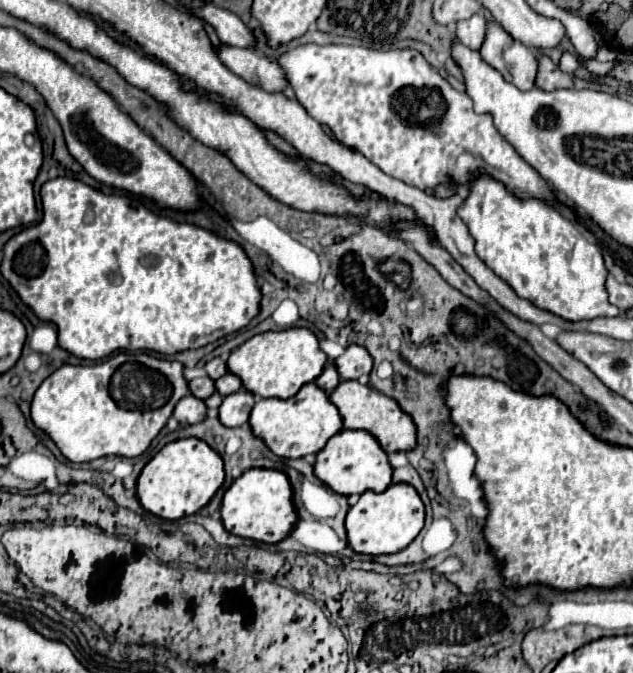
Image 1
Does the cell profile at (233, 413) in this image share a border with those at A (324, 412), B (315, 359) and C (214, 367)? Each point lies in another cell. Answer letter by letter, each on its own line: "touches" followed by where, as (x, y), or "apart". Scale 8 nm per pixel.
A: touches (252, 409)
B: touches (250, 391)
C: apart

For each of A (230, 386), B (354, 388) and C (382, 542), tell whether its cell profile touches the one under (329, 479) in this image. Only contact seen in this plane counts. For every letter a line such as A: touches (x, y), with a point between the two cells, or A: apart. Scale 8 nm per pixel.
A: apart
B: touches (370, 434)
C: touches (376, 491)

